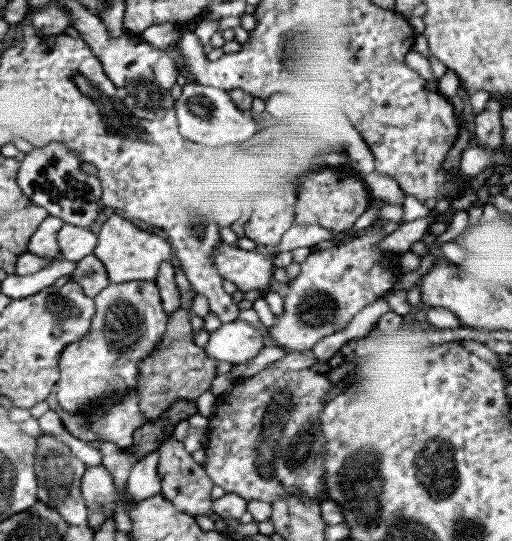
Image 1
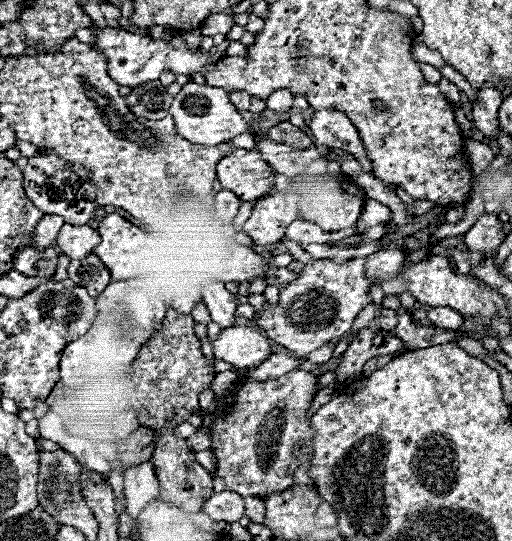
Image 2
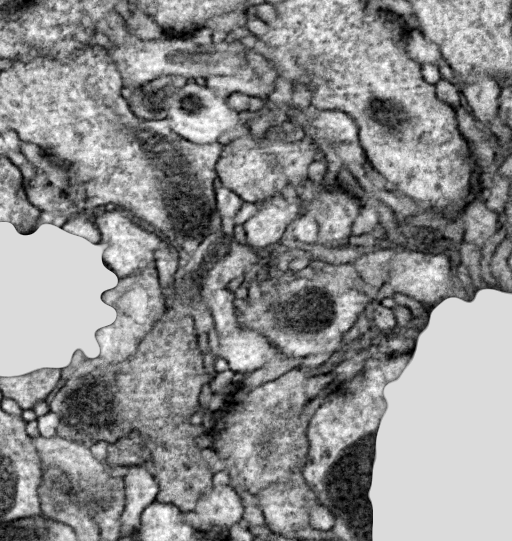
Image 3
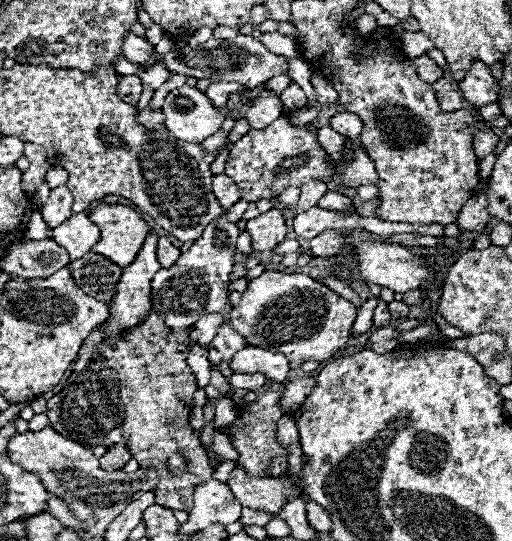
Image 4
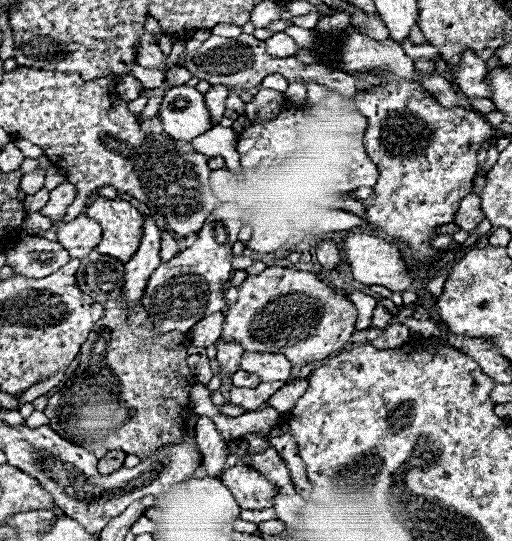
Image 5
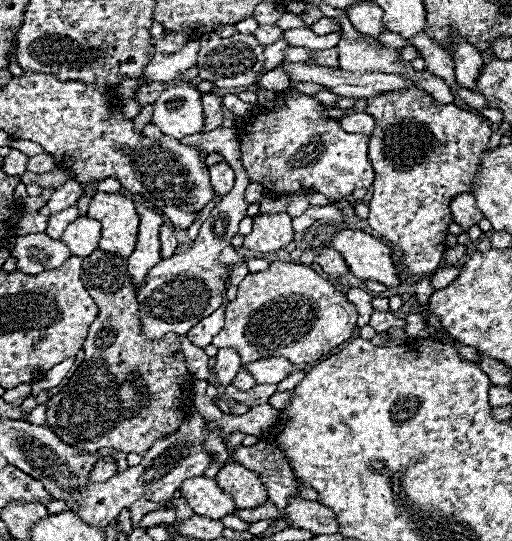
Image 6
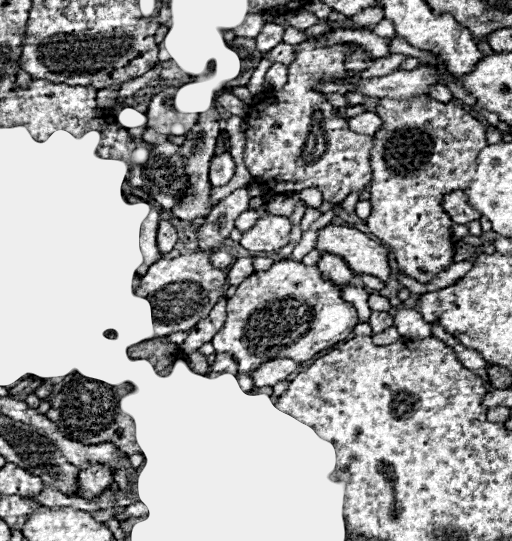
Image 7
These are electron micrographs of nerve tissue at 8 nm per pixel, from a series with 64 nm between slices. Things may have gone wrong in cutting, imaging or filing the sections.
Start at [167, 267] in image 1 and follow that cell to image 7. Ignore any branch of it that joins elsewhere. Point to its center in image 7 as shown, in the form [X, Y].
[167, 237]

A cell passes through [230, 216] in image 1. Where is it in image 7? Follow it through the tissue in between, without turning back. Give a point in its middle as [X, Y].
[223, 167]

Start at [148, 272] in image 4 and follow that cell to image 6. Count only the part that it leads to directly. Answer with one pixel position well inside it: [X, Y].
[147, 251]

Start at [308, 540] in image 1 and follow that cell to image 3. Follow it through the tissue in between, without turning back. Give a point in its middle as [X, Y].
[286, 506]

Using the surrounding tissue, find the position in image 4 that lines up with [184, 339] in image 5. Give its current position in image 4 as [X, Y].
[184, 339]

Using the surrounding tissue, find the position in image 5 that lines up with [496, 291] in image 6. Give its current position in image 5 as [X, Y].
[496, 291]

